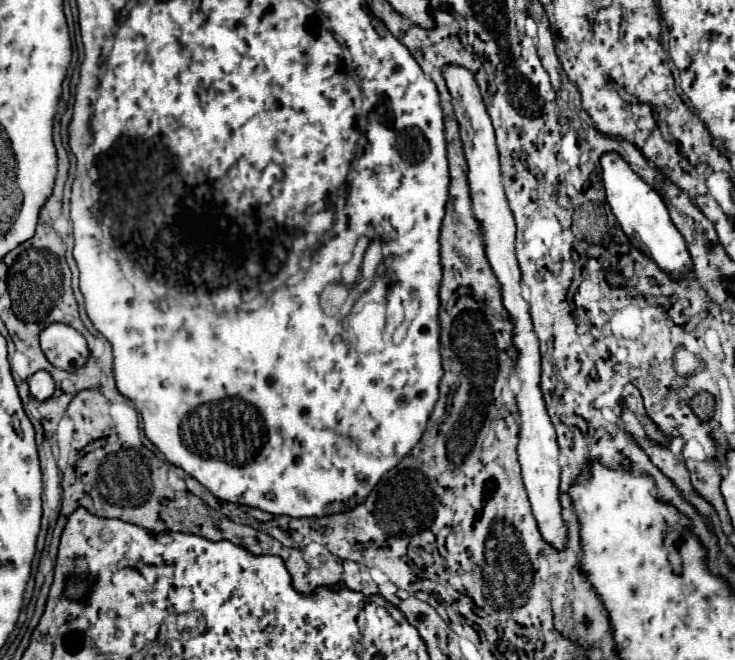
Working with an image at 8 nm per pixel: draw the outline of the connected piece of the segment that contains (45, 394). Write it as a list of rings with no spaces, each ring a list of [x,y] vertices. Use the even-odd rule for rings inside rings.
[[[45,370],[35,372],[35,374],[27,380],[27,384],[29,384],[29,392],[31,392],[37,400],[41,400],[41,402],[47,400],[47,398],[51,398],[53,392],[55,392],[53,378],[51,378],[51,374],[45,372]]]

